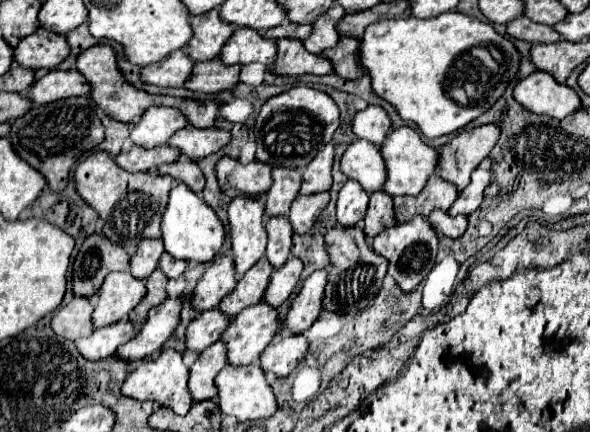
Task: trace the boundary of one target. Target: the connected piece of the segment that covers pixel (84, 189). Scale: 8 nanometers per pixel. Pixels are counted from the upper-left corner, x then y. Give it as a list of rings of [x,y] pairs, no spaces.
[[[92,152],[76,168],[76,192],[90,204],[104,220],[102,232],[114,242],[134,252],[140,240],[160,238],[160,220],[168,202],[168,192],[174,180],[170,176],[160,176],[158,172],[124,172],[116,160],[104,152]]]

